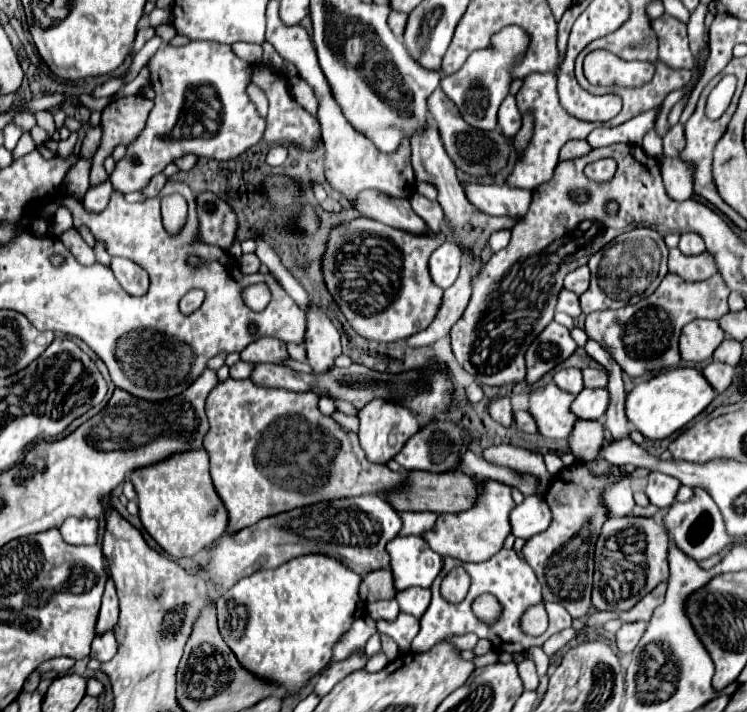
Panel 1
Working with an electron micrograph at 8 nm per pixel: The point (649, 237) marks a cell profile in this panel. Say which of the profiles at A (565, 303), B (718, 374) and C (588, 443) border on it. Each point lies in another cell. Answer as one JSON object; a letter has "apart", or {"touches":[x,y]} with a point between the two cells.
{"A":{"touches":[579,304]},"B":"apart","C":"apart"}

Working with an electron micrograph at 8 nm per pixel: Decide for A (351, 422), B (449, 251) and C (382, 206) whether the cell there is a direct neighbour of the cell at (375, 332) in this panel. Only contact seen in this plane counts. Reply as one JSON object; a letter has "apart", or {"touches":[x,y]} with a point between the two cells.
{"A":"apart","B":{"touches":[427,268]},"C":{"touches":[395,227]}}

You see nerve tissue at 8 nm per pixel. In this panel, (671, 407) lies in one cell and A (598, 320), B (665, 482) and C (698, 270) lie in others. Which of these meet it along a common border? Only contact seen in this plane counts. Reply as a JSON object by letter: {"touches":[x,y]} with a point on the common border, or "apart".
{"A":{"touches":[662,370]},"B":"apart","C":"apart"}

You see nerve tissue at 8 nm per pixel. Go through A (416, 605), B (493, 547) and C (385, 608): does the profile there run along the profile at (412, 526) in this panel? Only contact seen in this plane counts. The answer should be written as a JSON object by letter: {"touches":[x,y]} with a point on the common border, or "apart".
{"A":"apart","B":{"touches":[431,527]},"C":"apart"}

